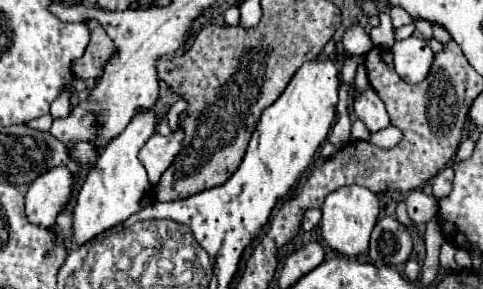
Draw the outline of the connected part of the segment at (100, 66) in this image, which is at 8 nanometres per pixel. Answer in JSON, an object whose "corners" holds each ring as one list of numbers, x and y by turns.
{"corners":[[87,21,87,25,91,27,91,43,83,53,83,59,75,63,75,75,81,79,99,79,105,71,105,65,117,53,117,47,99,23]]}

